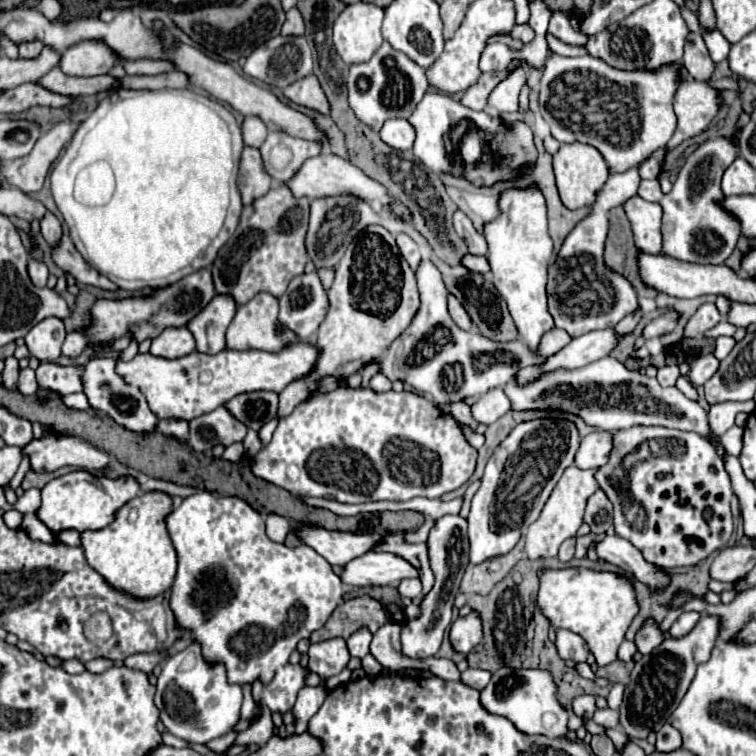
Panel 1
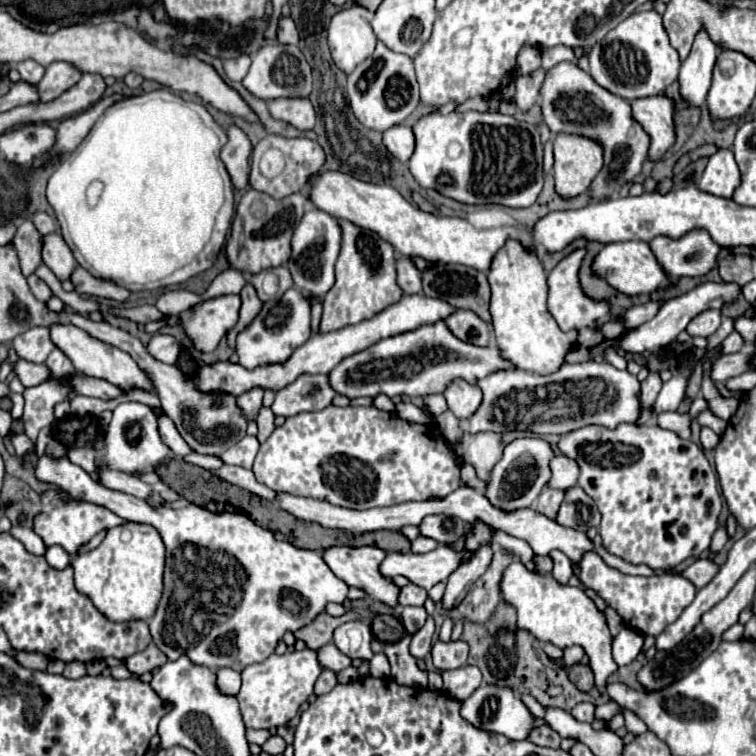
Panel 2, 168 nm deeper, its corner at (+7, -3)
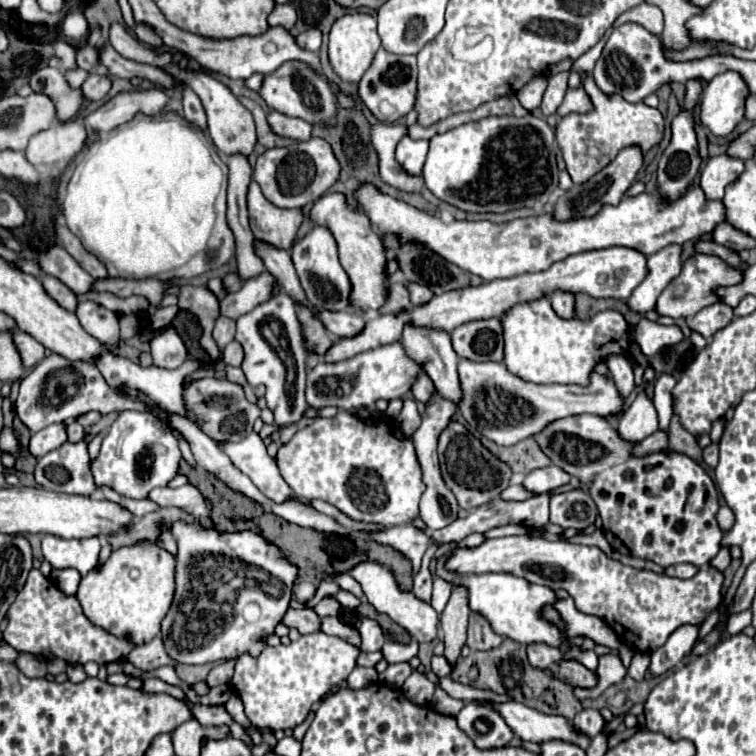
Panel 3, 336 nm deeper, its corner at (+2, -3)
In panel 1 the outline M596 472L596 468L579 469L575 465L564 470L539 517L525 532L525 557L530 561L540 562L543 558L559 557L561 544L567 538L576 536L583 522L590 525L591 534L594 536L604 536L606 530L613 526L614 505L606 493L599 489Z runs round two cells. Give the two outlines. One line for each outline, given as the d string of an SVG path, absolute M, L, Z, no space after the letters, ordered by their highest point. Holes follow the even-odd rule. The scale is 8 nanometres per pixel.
M571 465L562 473L554 490L552 490L548 501L542 507L539 517L534 523L527 527L525 532L525 557L530 561L540 562L543 558L559 557L561 544L567 538L576 536L578 528L583 524L586 505L590 495L599 489L595 478L597 469L579 469Z
M601 489L590 495L583 518L584 523L590 525L591 534L604 536L606 530L613 526L614 505Z

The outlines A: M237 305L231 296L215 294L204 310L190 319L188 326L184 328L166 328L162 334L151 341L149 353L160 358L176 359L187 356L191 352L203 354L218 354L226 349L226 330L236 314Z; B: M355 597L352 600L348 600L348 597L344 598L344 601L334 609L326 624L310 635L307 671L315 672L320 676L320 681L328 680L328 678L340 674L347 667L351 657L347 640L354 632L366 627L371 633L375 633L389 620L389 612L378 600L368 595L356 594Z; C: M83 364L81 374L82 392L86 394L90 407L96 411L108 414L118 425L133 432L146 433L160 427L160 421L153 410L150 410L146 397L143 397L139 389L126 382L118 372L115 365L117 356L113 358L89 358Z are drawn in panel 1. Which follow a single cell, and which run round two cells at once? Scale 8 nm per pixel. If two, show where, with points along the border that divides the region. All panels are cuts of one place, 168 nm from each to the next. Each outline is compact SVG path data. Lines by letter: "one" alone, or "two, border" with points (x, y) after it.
A: two, border (187, 326), (187, 329), (193, 336), (196, 350)
B: two, border (346, 641), (342, 637), (336, 636), (310, 643)
C: one

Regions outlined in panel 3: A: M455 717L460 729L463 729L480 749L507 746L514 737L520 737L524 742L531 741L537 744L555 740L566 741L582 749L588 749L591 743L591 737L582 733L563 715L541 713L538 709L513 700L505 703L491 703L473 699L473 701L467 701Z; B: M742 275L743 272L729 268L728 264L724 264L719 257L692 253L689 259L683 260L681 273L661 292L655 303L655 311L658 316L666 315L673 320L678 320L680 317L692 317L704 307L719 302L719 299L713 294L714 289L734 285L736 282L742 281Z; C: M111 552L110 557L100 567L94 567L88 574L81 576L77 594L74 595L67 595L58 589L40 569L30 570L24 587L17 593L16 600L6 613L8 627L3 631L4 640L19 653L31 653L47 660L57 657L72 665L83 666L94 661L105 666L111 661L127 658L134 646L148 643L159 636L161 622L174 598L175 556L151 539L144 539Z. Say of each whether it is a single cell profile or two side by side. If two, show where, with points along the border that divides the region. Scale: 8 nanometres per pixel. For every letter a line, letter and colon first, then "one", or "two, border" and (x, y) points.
A: two, border (493, 703), (504, 720), (516, 736)
B: one
C: two, border (77, 594), (81, 610), (95, 624), (118, 636), (126, 634), (135, 645)

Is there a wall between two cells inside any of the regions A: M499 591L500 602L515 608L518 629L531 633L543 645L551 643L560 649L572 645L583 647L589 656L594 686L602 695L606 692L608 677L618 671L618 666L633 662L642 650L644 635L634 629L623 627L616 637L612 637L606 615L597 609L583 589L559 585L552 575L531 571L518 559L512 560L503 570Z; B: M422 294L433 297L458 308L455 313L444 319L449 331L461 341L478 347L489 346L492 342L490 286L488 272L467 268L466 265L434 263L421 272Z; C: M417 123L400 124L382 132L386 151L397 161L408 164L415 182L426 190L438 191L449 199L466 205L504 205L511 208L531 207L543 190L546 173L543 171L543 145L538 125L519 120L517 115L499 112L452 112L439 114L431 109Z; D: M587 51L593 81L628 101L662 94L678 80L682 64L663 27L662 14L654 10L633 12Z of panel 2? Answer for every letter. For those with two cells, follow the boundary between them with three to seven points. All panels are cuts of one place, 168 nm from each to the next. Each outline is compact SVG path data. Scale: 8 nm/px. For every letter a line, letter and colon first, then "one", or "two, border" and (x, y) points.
A: two, border (614, 638), (611, 641), (611, 655), (618, 665)
B: two, border (458, 309), (464, 308), (475, 312), (489, 323)
C: two, border (411, 124), (415, 145), (408, 163)
D: one

